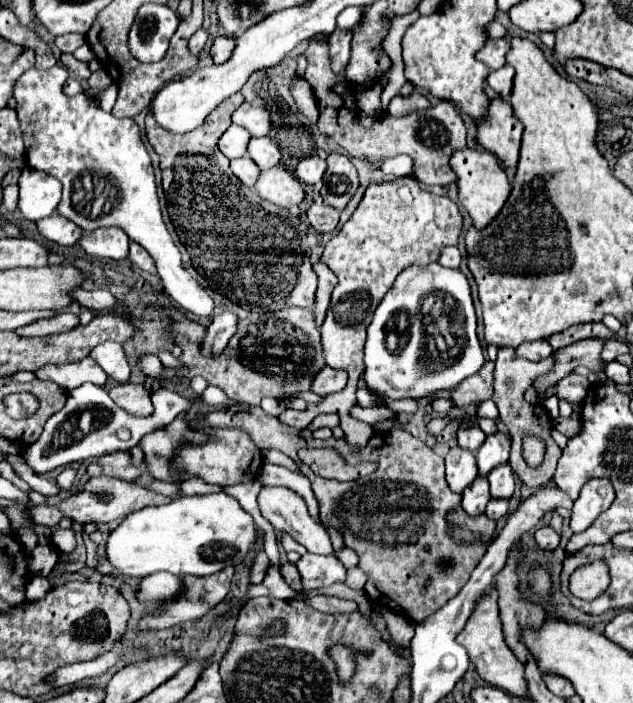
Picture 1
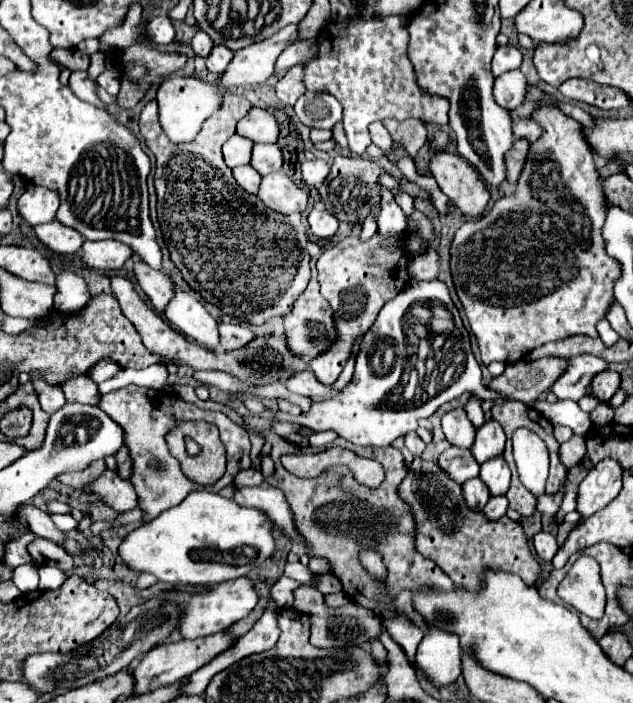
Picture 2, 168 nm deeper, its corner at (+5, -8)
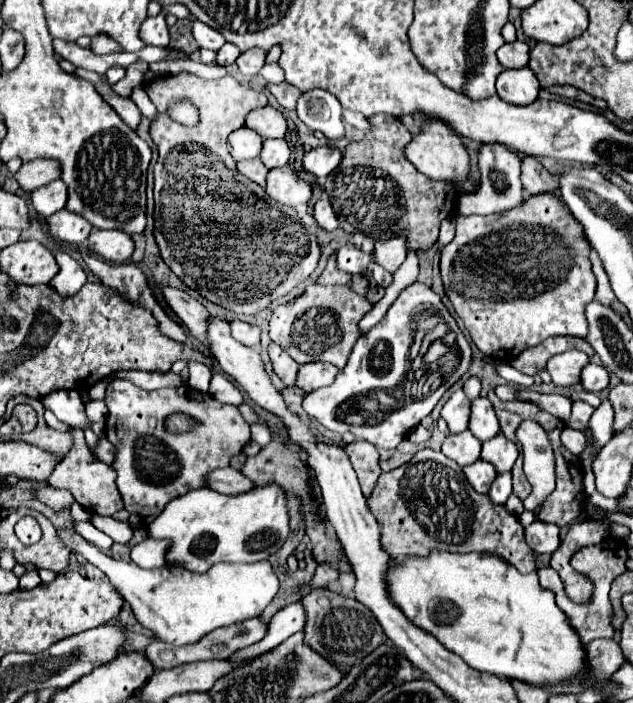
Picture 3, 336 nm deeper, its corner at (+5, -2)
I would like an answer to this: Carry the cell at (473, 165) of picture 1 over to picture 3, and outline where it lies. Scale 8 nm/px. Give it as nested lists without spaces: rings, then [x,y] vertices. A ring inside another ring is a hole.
[[[431,121],[419,137],[415,137],[407,147],[405,147],[407,159],[427,177],[435,179],[435,181],[445,181],[451,183],[459,193],[463,193],[463,181],[469,175],[469,153],[463,147],[461,139],[455,135],[455,131],[451,131],[449,125],[445,125],[443,121]]]

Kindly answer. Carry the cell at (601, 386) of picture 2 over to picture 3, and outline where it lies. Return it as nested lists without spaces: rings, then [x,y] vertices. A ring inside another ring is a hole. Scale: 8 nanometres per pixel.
[[[589,363],[589,365],[583,369],[583,373],[581,373],[581,385],[583,385],[587,391],[599,393],[599,391],[603,391],[603,389],[609,385],[609,373],[607,373],[603,367]]]

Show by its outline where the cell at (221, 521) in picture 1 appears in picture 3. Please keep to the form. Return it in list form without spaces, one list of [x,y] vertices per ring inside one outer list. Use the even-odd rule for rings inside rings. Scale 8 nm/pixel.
[[[277,485],[255,487],[243,495],[221,495],[213,489],[191,489],[189,493],[173,499],[165,505],[161,515],[147,527],[147,537],[169,541],[167,563],[179,565],[187,571],[207,573],[215,563],[257,563],[277,553],[289,535],[289,517],[287,517],[287,501],[285,493]]]

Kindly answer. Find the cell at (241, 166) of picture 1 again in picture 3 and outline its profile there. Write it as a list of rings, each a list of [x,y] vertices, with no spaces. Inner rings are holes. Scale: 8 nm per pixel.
[[[255,157],[255,159],[247,159],[247,161],[239,161],[239,163],[237,163],[237,171],[239,171],[241,175],[245,175],[247,179],[251,179],[251,181],[255,181],[255,183],[259,183],[259,185],[263,187],[265,175],[267,175],[269,169],[261,163],[259,157]]]

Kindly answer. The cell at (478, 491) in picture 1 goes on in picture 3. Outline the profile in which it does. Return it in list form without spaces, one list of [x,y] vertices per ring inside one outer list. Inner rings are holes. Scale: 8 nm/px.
[[[483,459],[475,461],[473,465],[463,467],[463,473],[465,473],[469,485],[471,485],[477,493],[483,493],[483,495],[489,491],[491,483],[493,483],[495,477],[497,477],[495,469],[493,469],[491,465],[487,465]]]

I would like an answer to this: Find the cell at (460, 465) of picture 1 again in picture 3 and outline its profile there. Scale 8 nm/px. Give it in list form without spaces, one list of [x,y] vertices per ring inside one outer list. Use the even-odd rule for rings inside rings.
[[[463,431],[459,435],[449,435],[443,443],[443,455],[453,459],[459,467],[475,463],[481,453],[481,443],[471,435],[471,431]]]

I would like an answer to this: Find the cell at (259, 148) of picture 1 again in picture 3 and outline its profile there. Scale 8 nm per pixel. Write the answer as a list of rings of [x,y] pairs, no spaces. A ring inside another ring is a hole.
[[[265,139],[259,157],[267,169],[283,167],[289,161],[289,147],[285,139]]]

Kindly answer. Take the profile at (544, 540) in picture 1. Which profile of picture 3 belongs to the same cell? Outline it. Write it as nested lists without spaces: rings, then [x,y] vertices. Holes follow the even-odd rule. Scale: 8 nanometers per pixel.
[[[533,521],[525,529],[527,545],[539,555],[539,553],[553,553],[559,547],[559,527],[543,521]]]

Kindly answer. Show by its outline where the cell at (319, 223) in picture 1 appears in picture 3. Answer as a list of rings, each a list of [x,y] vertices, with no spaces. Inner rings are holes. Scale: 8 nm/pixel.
[[[321,197],[315,203],[315,219],[317,219],[319,227],[325,229],[325,231],[335,231],[337,229],[339,223],[337,223],[335,211],[333,211],[333,207],[331,207],[331,203],[329,203],[327,197]]]

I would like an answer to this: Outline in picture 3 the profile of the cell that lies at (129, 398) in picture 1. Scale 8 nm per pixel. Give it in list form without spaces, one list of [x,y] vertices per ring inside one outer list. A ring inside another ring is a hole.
[[[115,379],[107,387],[105,403],[109,407],[105,433],[117,449],[113,463],[117,487],[125,509],[131,513],[129,523],[133,527],[147,527],[171,499],[191,489],[207,487],[207,475],[217,467],[227,467],[251,439],[249,425],[237,407],[219,403],[209,393],[187,385],[145,391],[129,379]],[[175,411],[193,415],[201,425],[179,435],[167,433],[163,421]]]

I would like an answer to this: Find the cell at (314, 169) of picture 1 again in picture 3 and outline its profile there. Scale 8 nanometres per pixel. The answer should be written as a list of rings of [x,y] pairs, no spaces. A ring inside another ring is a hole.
[[[325,145],[325,147],[315,147],[315,149],[311,149],[309,151],[309,155],[305,153],[305,157],[303,157],[303,167],[305,167],[305,171],[311,173],[311,175],[315,175],[317,179],[319,177],[327,177],[337,165],[339,165],[339,161],[341,161],[341,151],[339,149],[333,149],[333,147],[329,147],[329,145]]]

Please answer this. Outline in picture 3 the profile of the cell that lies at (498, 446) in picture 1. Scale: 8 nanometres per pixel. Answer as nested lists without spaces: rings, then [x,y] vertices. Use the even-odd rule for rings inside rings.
[[[479,397],[471,403],[471,421],[469,431],[479,439],[487,441],[493,439],[499,433],[499,421],[495,417],[495,411],[491,407],[491,401],[485,397]]]

